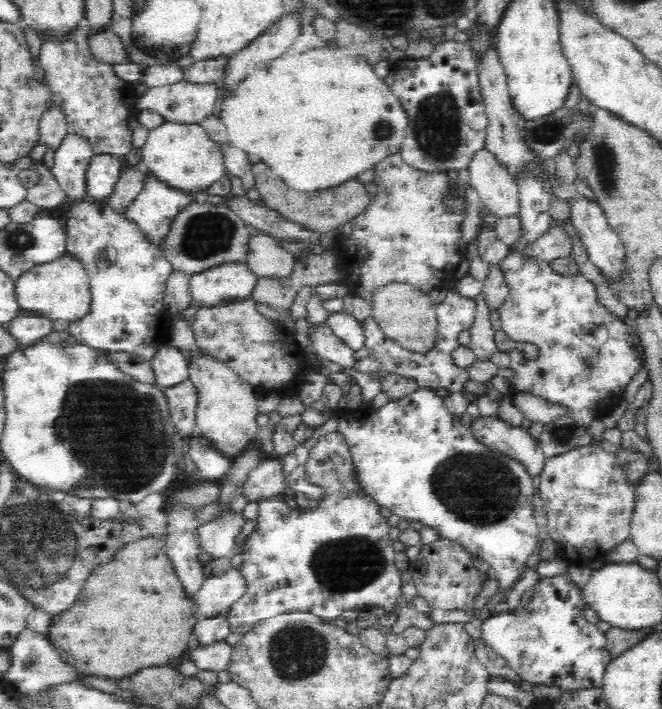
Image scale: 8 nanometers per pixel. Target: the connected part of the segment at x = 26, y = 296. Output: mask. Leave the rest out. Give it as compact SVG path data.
M68 254L49 262L35 266L32 270L15 279L16 294L20 307L28 312L38 312L38 316L75 325L83 321L92 310L91 286L82 263Z

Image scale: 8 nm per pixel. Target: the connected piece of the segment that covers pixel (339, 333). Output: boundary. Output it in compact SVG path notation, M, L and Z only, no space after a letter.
M343 311L330 313L326 324L336 337L344 340L344 343L354 351L361 350L365 346L364 324L358 322L352 314Z

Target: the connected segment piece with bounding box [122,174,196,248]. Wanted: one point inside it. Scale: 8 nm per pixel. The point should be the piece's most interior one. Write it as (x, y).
(154, 211)

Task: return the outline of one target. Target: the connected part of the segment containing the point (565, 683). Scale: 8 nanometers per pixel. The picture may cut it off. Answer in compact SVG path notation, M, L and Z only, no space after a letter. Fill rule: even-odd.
M567 573L540 578L530 588L527 604L518 604L515 610L492 613L483 621L480 640L484 641L488 648L496 651L522 681L529 682L532 686L554 685L562 691L602 687L603 676L609 661L612 660L611 651L607 647L607 634L584 617L585 598L584 590L576 582L572 582Z

